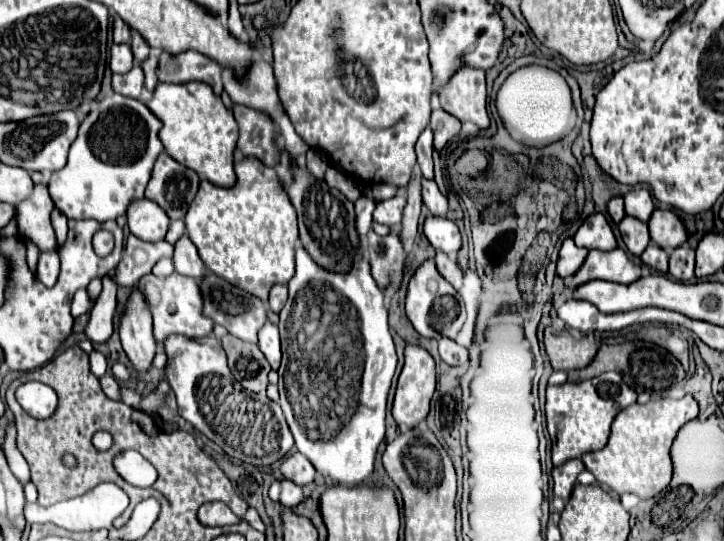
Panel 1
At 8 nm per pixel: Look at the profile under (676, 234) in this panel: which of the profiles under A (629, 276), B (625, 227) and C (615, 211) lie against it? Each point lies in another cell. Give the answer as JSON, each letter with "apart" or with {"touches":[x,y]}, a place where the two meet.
{"A":"apart","B":{"touches":[648,232]},"C":"apart"}

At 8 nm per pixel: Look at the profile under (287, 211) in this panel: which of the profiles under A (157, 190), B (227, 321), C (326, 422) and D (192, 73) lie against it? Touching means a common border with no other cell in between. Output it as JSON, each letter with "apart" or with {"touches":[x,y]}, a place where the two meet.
{"A":{"touches":[193,199]},"B":{"touches":[235,286]},"C":{"touches":[294,264]},"D":"apart"}

